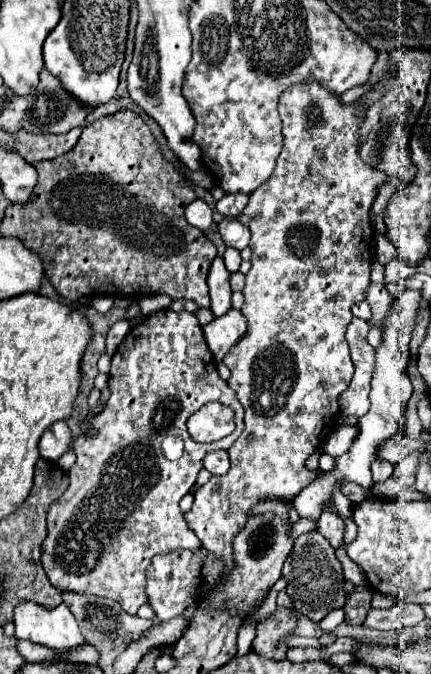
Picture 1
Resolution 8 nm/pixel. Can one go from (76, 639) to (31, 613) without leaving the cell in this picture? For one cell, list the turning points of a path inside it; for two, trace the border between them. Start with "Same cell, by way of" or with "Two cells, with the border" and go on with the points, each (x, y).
Same cell, by way of (53, 620)

